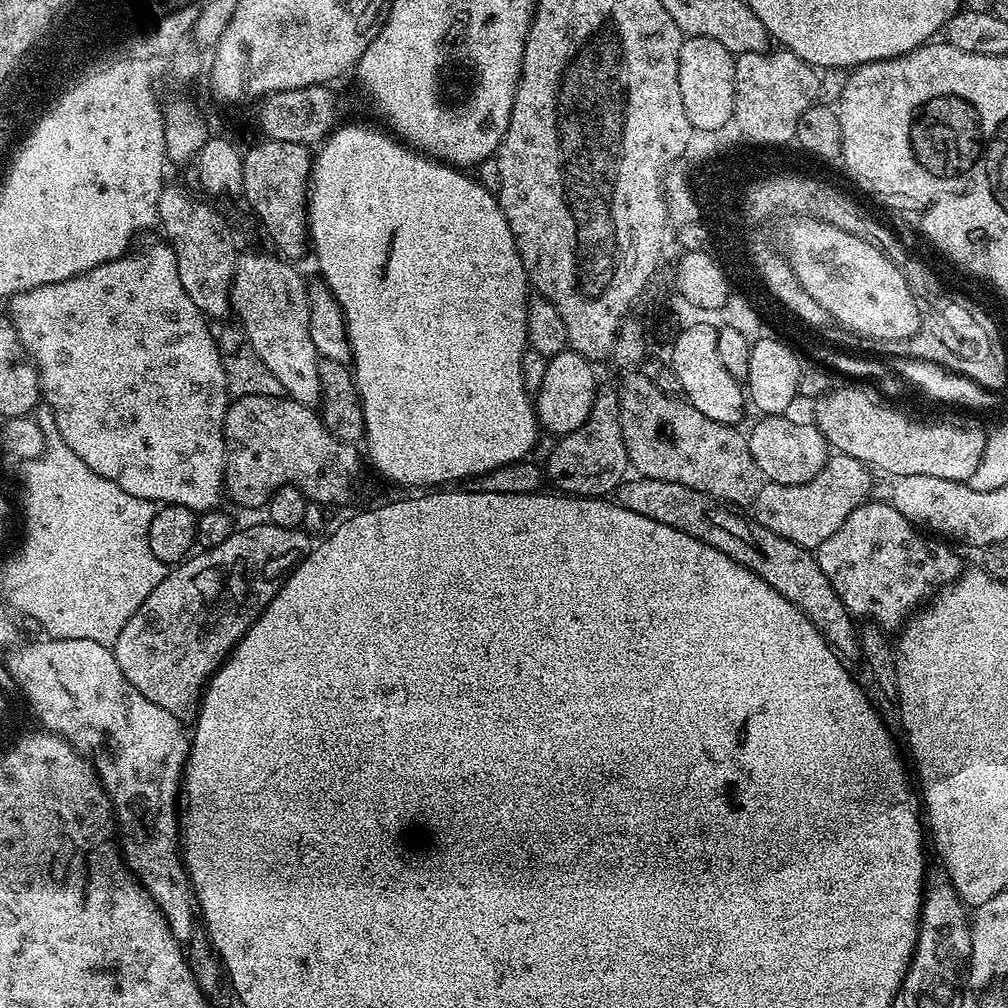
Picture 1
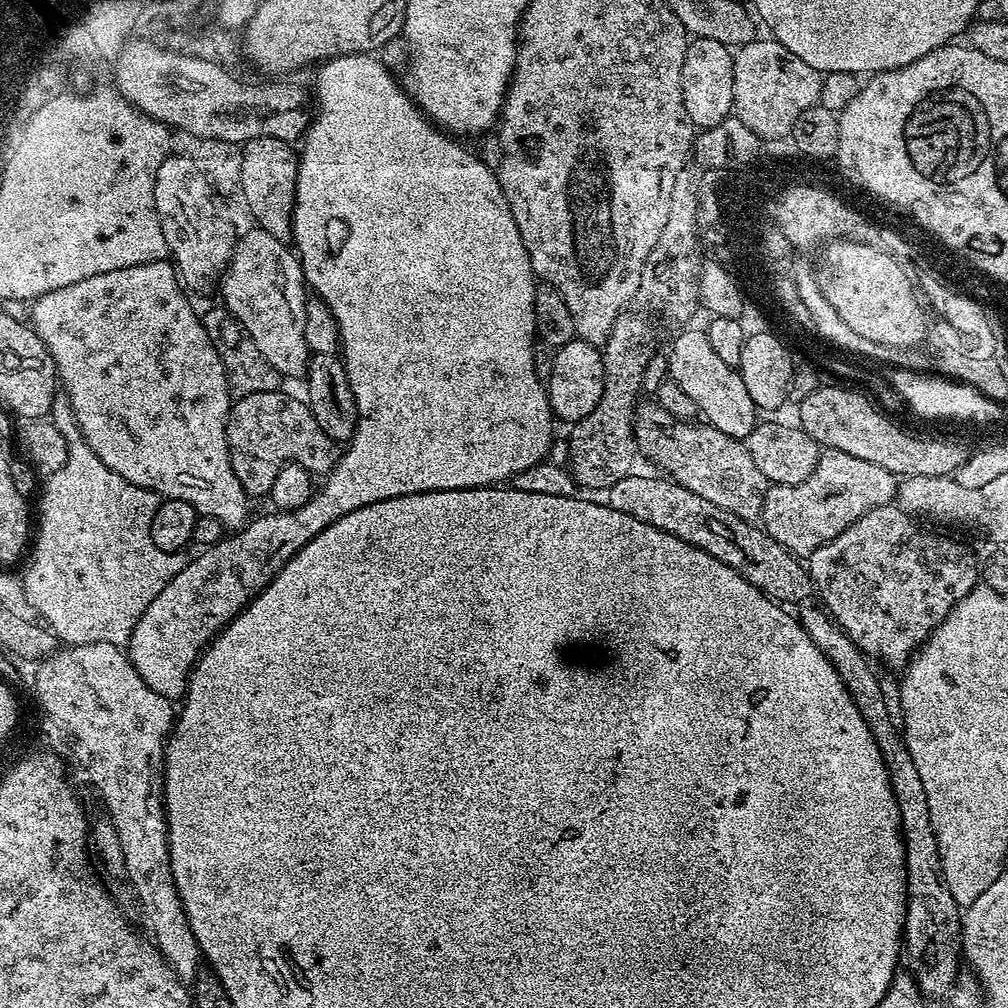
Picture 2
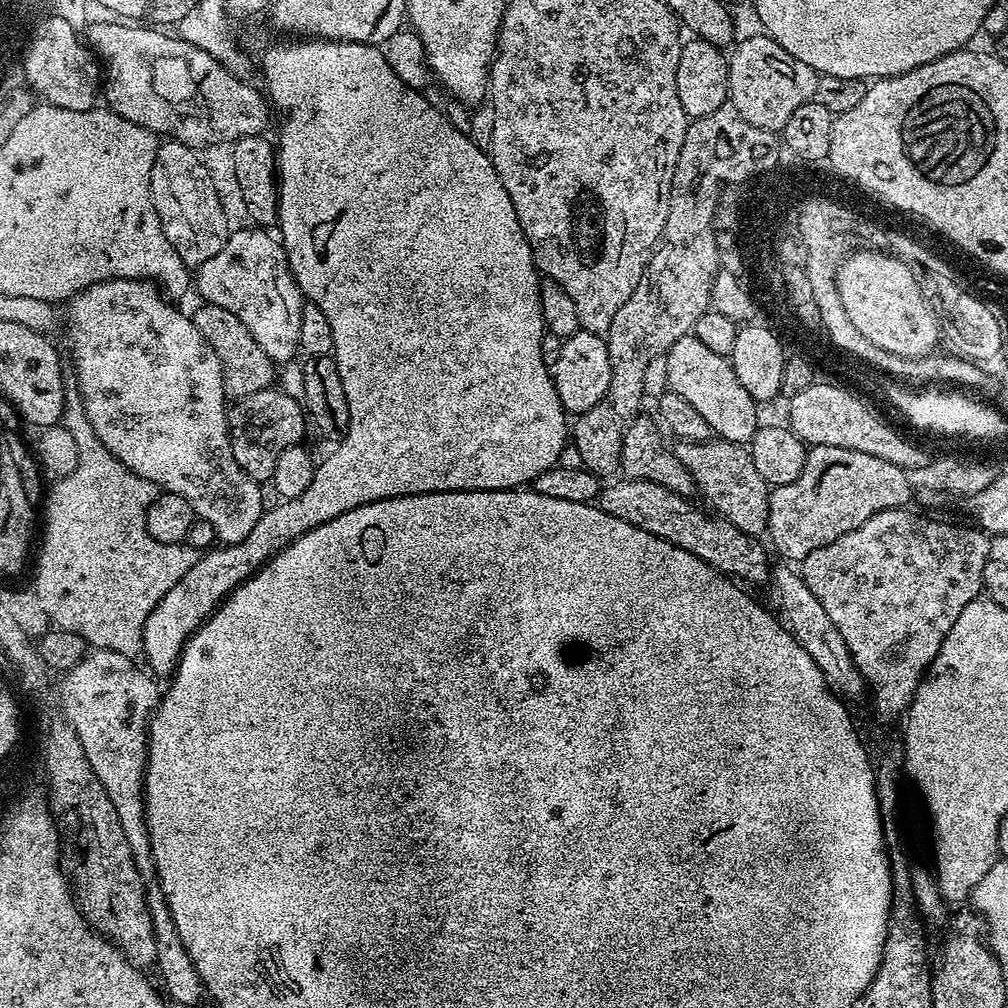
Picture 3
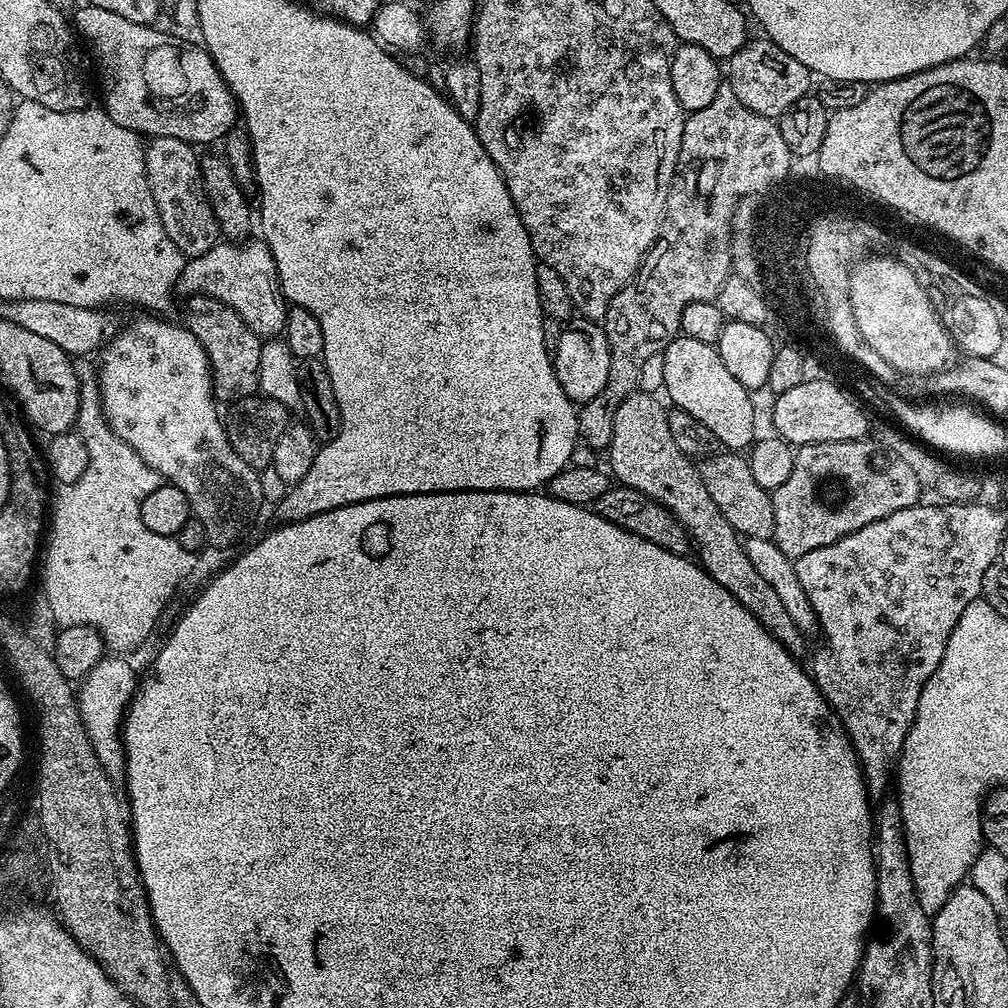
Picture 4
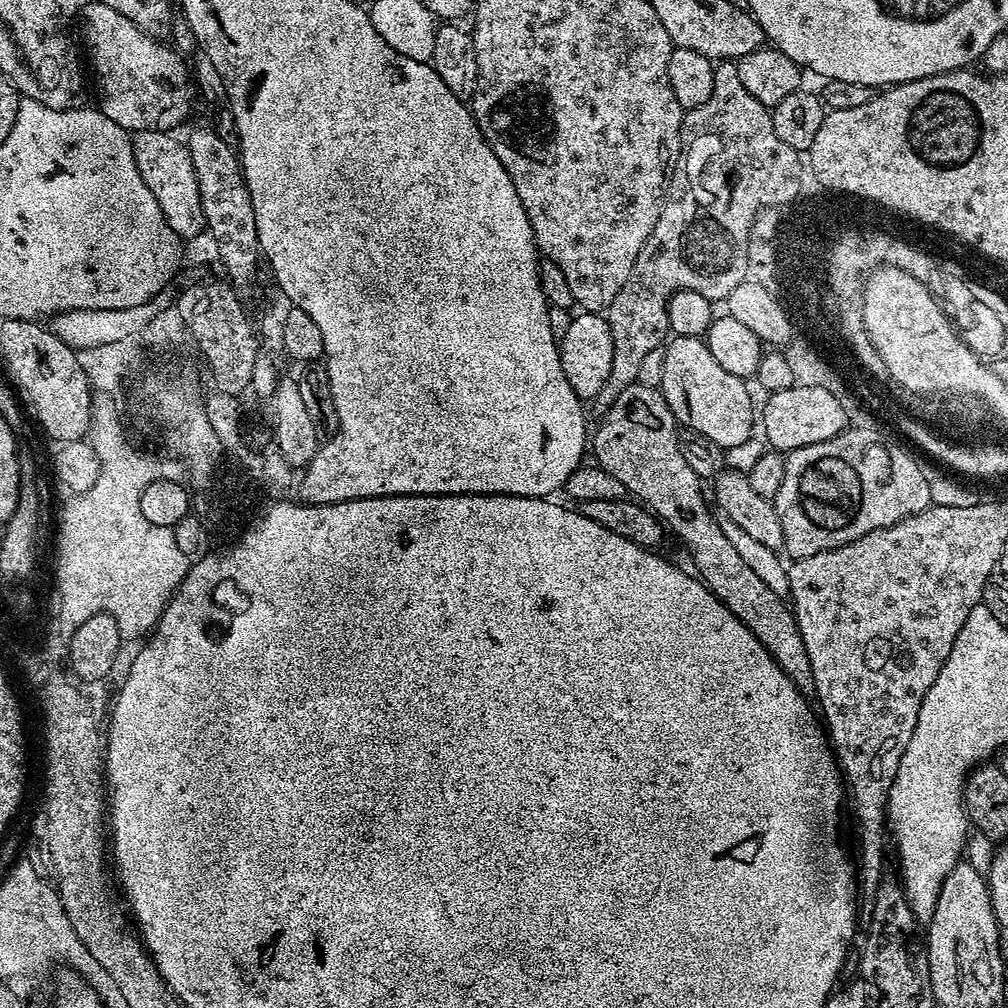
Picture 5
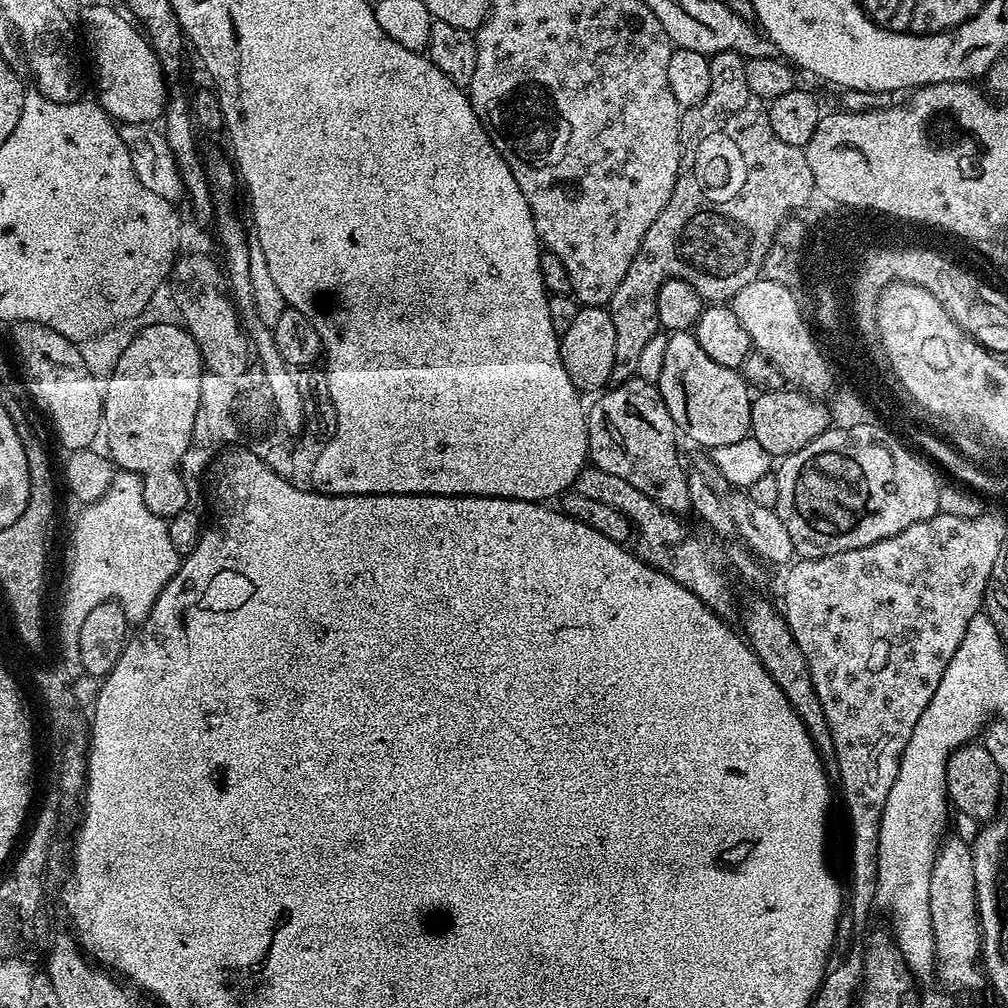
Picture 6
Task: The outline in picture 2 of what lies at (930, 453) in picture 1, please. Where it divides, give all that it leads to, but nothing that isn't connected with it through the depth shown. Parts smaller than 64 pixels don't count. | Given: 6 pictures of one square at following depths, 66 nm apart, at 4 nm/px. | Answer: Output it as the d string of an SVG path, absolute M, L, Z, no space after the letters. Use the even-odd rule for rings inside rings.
M821 386L806 399L799 401L799 427L810 438L820 443L821 449L842 450L842 454L854 454L865 462L874 462L882 470L890 470L898 478L912 475L936 475L951 477L962 467L966 459L956 444L948 440L927 440L924 436L915 436L895 424L888 412L881 410L869 397L855 392L852 388L828 388Z

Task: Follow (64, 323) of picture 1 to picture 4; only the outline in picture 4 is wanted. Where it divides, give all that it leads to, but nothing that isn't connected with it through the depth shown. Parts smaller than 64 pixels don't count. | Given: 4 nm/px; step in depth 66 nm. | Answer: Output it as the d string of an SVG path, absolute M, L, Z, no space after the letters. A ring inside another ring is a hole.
M144 314L141 320L125 328L123 325L103 345L100 358L98 356L98 371L104 413L114 434L133 448L146 466L158 470L171 487L186 494L193 517L206 526L209 545L213 549L228 548L239 538L256 507L261 507L260 472L242 462L228 441L225 421L221 413L220 416L216 413L218 404L212 394L212 368L208 365L206 350L202 350L202 342L198 342L183 323L171 324L156 316L159 315Z

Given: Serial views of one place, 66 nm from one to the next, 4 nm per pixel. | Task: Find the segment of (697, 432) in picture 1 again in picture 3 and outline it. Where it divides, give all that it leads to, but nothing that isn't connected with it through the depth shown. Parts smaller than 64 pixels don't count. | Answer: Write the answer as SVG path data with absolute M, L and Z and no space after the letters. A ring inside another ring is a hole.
M711 438L705 442L677 443L674 451L682 466L686 466L691 474L695 491L701 492L723 519L729 520L738 530L757 538L767 533L770 486L762 478L762 474L754 470L752 454L747 447Z

